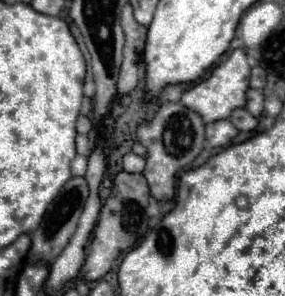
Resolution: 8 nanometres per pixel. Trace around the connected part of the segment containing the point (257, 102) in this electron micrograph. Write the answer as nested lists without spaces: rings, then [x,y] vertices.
[[[250,89],[250,91],[246,93],[246,97],[248,97],[246,109],[248,109],[254,117],[260,117],[260,113],[262,113],[262,109],[264,109],[264,93],[262,93],[260,89]]]

